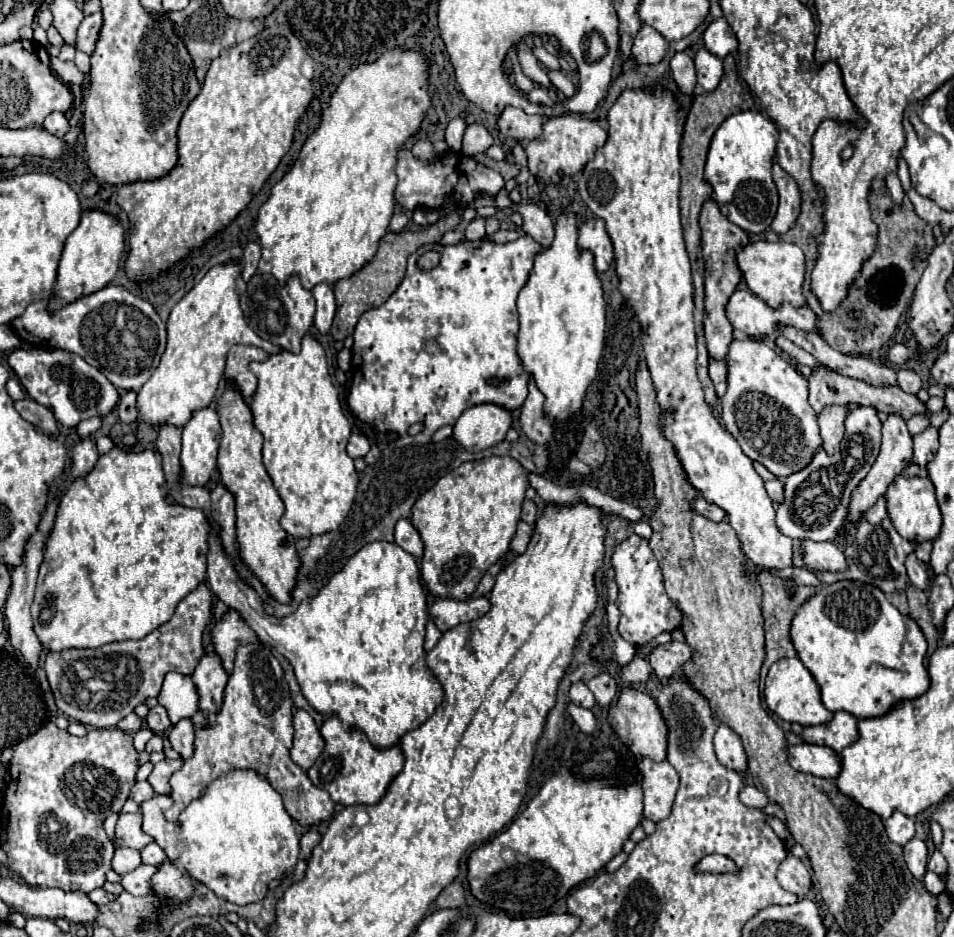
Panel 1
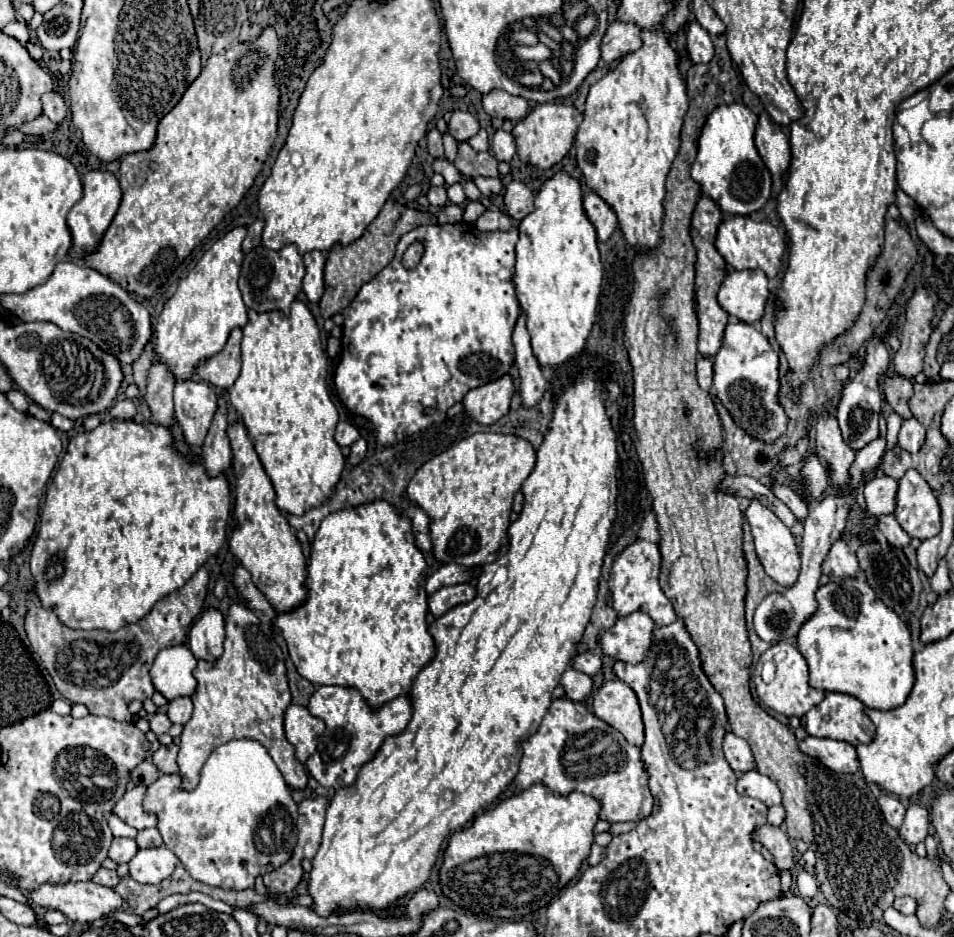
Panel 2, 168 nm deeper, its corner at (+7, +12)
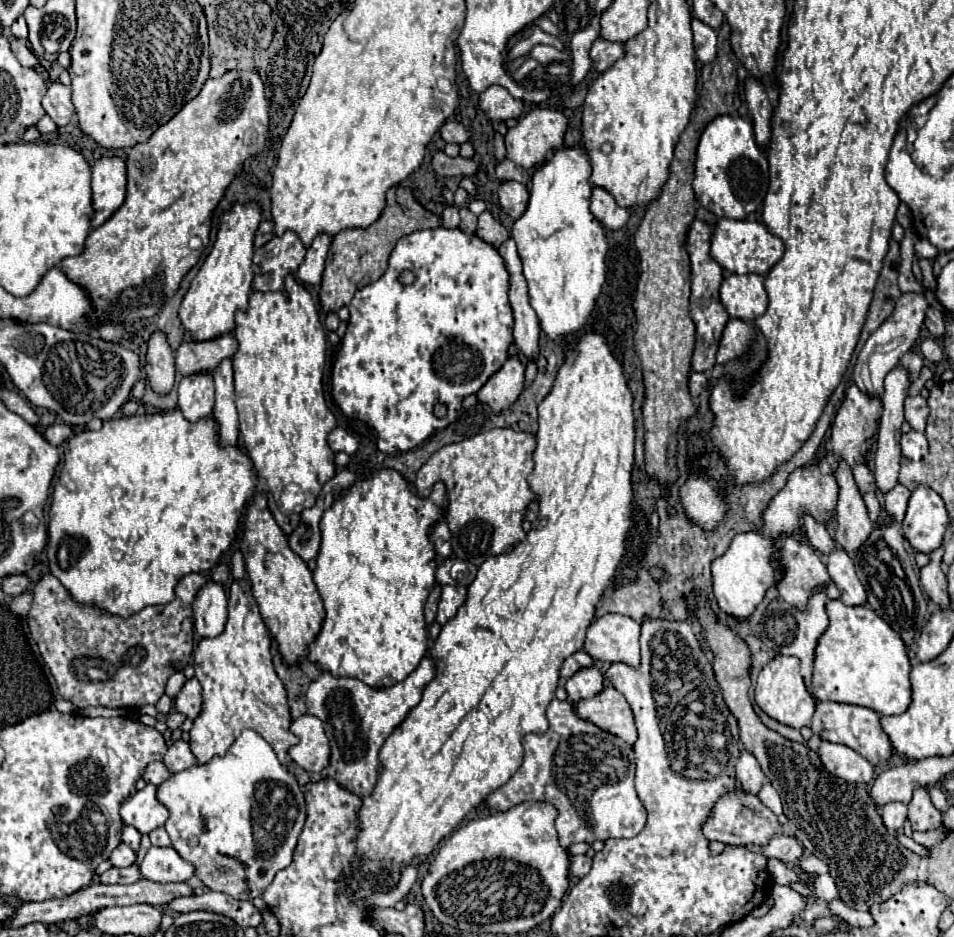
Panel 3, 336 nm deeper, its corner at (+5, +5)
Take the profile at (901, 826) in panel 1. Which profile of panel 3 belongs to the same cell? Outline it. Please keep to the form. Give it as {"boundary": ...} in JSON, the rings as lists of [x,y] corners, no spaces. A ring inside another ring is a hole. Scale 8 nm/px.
{"boundary":[[[888,802],[882,806],[882,820],[890,832],[902,830],[906,814],[908,814],[908,806],[902,802]]]}

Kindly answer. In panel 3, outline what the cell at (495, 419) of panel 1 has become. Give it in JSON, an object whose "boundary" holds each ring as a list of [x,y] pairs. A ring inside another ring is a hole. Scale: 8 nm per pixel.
{"boundary":[[[508,356],[498,372],[494,372],[486,386],[478,392],[478,400],[486,402],[494,412],[510,408],[524,390],[524,366],[518,356]]]}

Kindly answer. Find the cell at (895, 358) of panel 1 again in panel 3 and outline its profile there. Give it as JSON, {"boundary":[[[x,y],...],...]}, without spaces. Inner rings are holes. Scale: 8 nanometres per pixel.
{"boundary":[[[906,352],[902,356],[902,360],[900,360],[900,366],[904,366],[910,372],[910,380],[914,382],[920,376],[922,368],[924,368],[924,358],[920,354],[916,354],[916,352]]]}

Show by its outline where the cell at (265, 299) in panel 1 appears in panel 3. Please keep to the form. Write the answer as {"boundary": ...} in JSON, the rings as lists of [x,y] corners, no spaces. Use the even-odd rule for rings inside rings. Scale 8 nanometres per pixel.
{"boundary":[[[286,230],[282,236],[274,236],[266,246],[254,254],[254,282],[252,288],[260,292],[282,290],[284,278],[294,274],[306,256],[306,248],[298,234]]]}

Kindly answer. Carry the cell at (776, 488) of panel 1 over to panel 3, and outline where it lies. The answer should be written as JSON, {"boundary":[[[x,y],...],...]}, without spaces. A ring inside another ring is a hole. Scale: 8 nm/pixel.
{"boundary":[[[804,516],[804,526],[806,526],[806,536],[810,540],[810,544],[822,554],[828,556],[830,550],[836,550],[836,542],[832,540],[832,536],[828,534],[828,530],[820,524],[814,522],[812,516]]]}

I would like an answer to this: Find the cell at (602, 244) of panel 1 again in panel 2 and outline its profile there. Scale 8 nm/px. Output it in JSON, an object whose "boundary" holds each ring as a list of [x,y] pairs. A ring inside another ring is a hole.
{"boundary":[[[588,193],[584,197],[584,211],[588,219],[592,219],[592,225],[596,227],[596,237],[600,239],[600,243],[606,243],[616,229],[614,211],[596,193]]]}

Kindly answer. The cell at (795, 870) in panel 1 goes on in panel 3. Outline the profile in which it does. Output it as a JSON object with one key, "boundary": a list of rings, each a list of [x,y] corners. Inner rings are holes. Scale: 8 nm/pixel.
{"boundary":[[[740,788],[726,792],[716,804],[714,814],[710,816],[710,822],[702,826],[702,832],[708,840],[720,840],[724,844],[732,846],[744,846],[744,844],[768,844],[772,834],[778,834],[782,826],[776,820],[776,814],[766,808],[754,794],[742,792]]]}

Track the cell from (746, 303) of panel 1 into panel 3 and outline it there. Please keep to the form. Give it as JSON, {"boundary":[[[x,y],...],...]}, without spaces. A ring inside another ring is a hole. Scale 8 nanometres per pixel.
{"boundary":[[[730,274],[720,286],[720,300],[730,318],[754,320],[768,306],[764,278],[760,274]]]}

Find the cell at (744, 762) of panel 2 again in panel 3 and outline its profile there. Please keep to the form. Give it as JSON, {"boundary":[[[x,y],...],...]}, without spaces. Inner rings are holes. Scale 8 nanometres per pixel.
{"boundary":[[[742,752],[736,764],[736,776],[740,780],[742,790],[750,794],[758,794],[758,790],[764,786],[766,776],[758,764],[758,760],[750,752]]]}

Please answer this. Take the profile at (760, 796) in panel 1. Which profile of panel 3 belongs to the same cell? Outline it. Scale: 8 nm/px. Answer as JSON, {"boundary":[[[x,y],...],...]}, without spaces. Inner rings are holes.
{"boundary":[[[764,784],[764,786],[762,786],[762,790],[758,792],[758,798],[760,798],[762,804],[768,806],[776,816],[782,814],[782,800],[780,800],[778,792],[776,792],[770,784]]]}

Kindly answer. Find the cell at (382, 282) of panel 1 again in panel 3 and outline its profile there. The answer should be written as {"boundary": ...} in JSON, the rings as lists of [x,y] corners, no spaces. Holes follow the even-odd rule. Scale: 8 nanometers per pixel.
{"boundary":[[[396,184],[388,190],[386,194],[386,208],[382,210],[380,218],[370,224],[368,228],[346,228],[338,232],[332,238],[328,258],[326,258],[326,268],[322,274],[322,284],[320,284],[320,304],[322,310],[328,312],[338,312],[342,306],[348,306],[354,292],[376,282],[388,266],[390,252],[394,250],[396,242],[422,228],[438,228],[442,220],[426,210],[422,204],[416,202],[412,190],[408,186]]]}

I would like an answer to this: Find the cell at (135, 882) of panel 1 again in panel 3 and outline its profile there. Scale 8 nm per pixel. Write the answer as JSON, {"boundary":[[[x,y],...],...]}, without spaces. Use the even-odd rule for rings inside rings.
{"boundary":[[[152,846],[140,870],[152,882],[188,882],[194,876],[194,864],[186,862],[172,846]]]}

